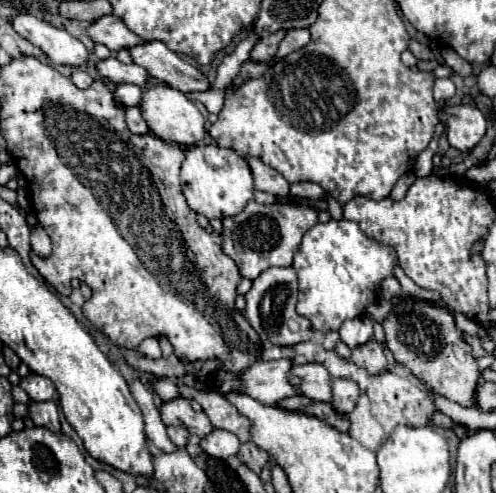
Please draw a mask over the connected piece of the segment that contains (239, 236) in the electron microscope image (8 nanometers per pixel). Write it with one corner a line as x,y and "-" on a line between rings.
248,202
248,206
234,218
222,220
224,230
224,254
228,254
240,268
244,278
258,278
270,266
292,266
292,258
300,248
302,236
310,226
318,222
318,212
308,206
292,204
258,204

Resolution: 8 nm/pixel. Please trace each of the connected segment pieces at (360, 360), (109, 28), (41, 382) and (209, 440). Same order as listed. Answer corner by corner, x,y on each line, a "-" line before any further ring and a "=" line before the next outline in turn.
370,340
366,344
360,344
356,348
352,348
352,362
356,362
358,366
366,368
370,374
378,374
386,370
386,356
380,348
380,344
376,340
=
102,16
88,28
88,36
96,44
104,44
110,52
118,52
122,48
132,48
136,44
144,44
146,40
128,30
128,26
116,16
=
30,372
26,378
22,378
20,386
28,392
28,396
34,400
34,402
46,402
46,400
52,400
54,398
54,384
50,378
46,376
40,376
40,374
34,374
=
214,428
212,434
204,436
200,444
208,456
214,456
220,460
236,456
238,448
240,448
240,440
236,438
236,434
232,434
228,430
218,430
218,428

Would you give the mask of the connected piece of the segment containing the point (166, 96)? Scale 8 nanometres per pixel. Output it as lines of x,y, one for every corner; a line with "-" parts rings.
166,84
148,86
144,90
144,100
142,100
140,108
142,108
144,120
148,122
148,128
164,142
176,142
180,146
194,146
206,134
204,116
200,114
200,110
192,104
192,100
186,94
182,94
180,90
174,90

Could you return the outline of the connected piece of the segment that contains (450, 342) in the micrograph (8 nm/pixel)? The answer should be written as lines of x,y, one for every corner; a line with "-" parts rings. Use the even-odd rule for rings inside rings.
412,296
396,298
392,302
392,310
382,320
382,328
386,344
396,362
406,366
432,392
442,394
462,406
474,406
476,380
480,370
476,358
472,356
470,344
464,342
462,332
456,328
454,314
446,306
436,306

